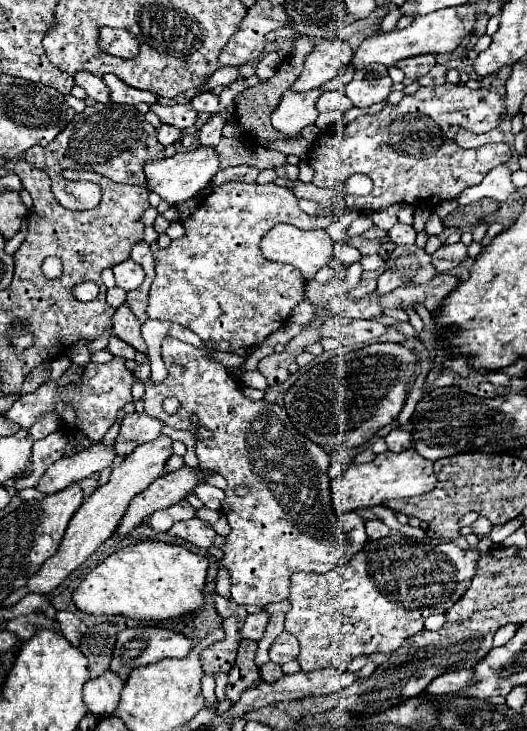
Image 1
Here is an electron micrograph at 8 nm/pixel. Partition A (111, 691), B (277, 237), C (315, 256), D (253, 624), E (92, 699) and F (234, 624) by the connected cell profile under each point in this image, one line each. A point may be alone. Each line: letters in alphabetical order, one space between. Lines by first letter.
A E
B C
D
F

